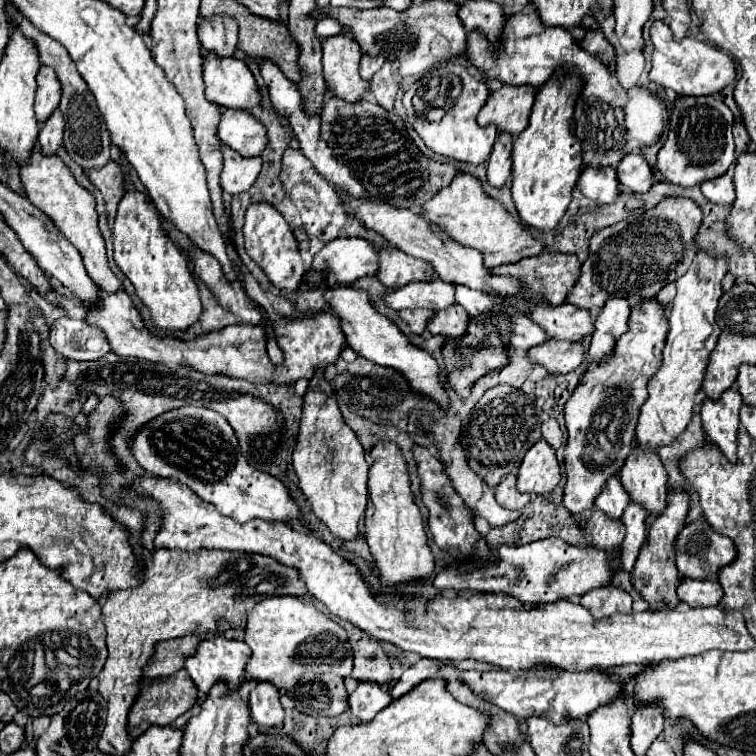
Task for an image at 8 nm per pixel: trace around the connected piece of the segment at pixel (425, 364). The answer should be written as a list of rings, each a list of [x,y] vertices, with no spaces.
[[[338,286],[338,288],[328,288],[326,300],[332,306],[332,310],[338,312],[338,316],[342,320],[342,326],[344,326],[346,342],[352,350],[356,350],[360,356],[364,356],[366,360],[370,360],[374,364],[392,366],[392,368],[400,370],[406,376],[406,380],[410,382],[412,390],[434,398],[440,406],[448,406],[448,396],[446,396],[442,384],[438,382],[438,364],[436,364],[436,360],[428,352],[412,346],[394,322],[380,316],[372,308],[366,292],[352,290],[352,288],[346,288],[346,286]]]

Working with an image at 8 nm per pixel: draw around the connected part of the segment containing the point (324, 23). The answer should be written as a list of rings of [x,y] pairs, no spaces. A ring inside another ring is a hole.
[[[326,18],[326,20],[320,20],[316,24],[316,36],[320,36],[320,38],[328,38],[328,36],[334,36],[334,34],[340,34],[340,32],[342,32],[342,28],[336,20]]]

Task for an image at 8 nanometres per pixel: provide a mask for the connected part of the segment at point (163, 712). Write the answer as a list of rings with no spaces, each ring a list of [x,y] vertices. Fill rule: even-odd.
[[[184,668],[172,676],[142,680],[140,694],[136,696],[136,700],[130,708],[130,714],[128,714],[128,736],[134,740],[142,732],[146,732],[152,724],[168,726],[172,720],[176,720],[178,716],[182,716],[196,704],[196,696],[198,696],[198,690],[196,690],[196,686],[192,686],[192,680],[188,678],[188,672]]]

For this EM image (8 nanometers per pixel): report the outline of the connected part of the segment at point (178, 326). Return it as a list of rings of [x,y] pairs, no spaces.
[[[130,190],[118,206],[114,224],[114,262],[132,282],[136,296],[148,308],[150,320],[160,332],[186,332],[200,320],[204,308],[188,262],[176,244],[160,230],[160,214],[150,208],[146,196],[136,190]]]

